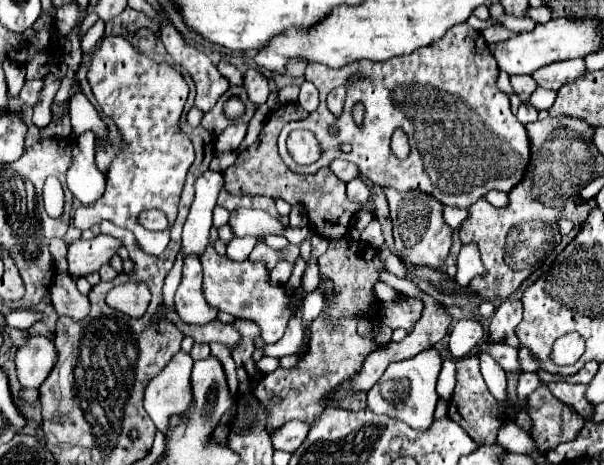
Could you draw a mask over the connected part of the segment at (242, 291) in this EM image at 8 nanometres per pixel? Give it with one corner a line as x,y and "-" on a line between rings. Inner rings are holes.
211,228
209,248
205,248
203,256
199,256
201,264
203,264
205,300
221,312
229,312
235,318
247,318
247,320
253,320
255,324
259,324
265,344
277,342
283,336
287,322
295,310
295,300
291,296
287,296
281,286
269,286
269,270
265,268
265,264
249,262
249,260
233,262
227,256
219,256
215,252
213,244
215,244
215,228

